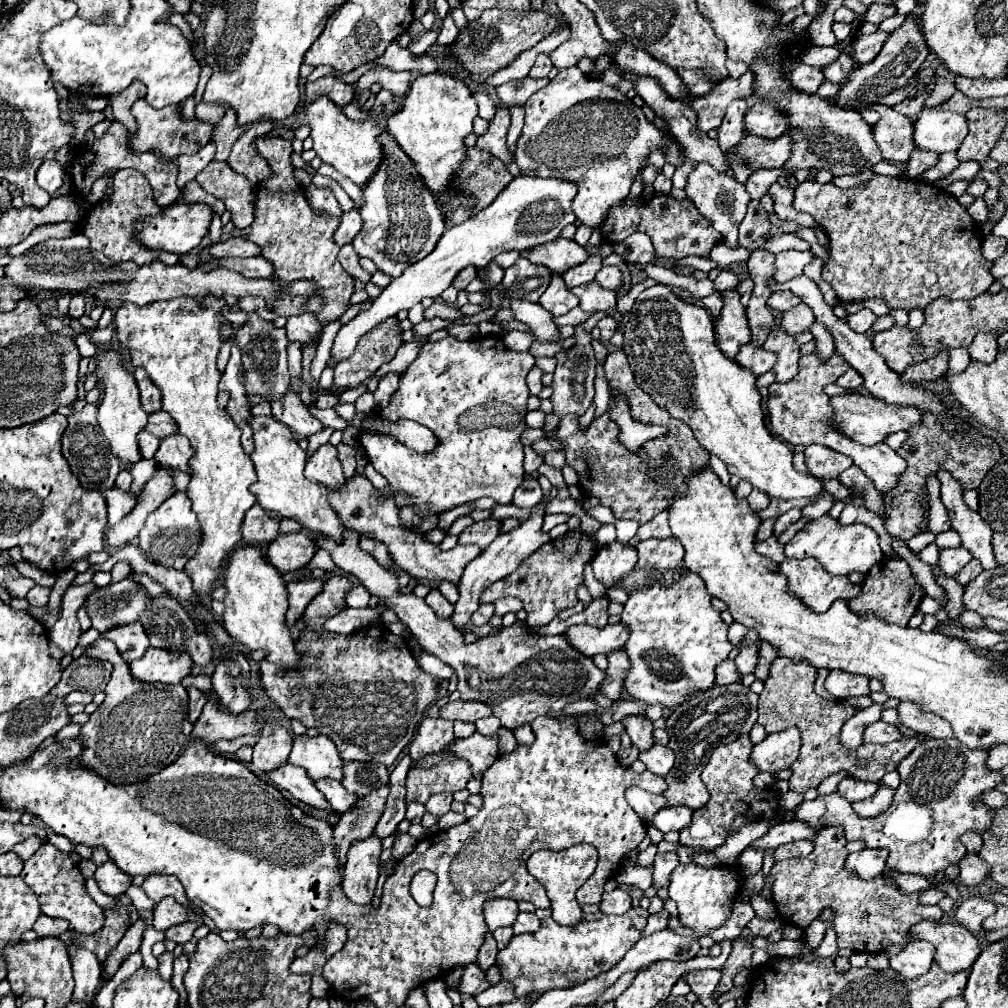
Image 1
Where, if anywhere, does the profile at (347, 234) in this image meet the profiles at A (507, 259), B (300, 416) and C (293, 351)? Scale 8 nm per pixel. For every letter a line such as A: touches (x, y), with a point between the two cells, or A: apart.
A: apart
B: apart
C: apart

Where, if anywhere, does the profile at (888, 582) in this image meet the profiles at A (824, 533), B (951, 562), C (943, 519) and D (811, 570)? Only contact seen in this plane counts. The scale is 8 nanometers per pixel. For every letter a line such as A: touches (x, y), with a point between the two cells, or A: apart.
A: touches (873, 565)
B: apart
C: apart
D: touches (856, 595)

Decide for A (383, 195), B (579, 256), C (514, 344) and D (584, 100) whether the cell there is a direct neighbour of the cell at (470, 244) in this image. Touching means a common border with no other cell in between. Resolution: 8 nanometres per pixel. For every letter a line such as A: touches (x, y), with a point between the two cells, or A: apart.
A: touches (424, 257)
B: touches (541, 244)
C: apart
D: touches (561, 179)

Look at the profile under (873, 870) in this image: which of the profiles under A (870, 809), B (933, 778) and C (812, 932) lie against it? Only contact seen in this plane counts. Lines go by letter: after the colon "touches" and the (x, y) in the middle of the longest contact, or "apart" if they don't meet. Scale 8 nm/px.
A: apart
B: touches (881, 847)
C: apart

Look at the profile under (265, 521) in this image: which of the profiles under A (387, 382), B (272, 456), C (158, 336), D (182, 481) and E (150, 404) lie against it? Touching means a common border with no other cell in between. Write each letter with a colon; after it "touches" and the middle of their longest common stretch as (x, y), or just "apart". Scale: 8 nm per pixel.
A: apart
B: touches (262, 507)
C: touches (243, 520)
D: apart
E: apart

